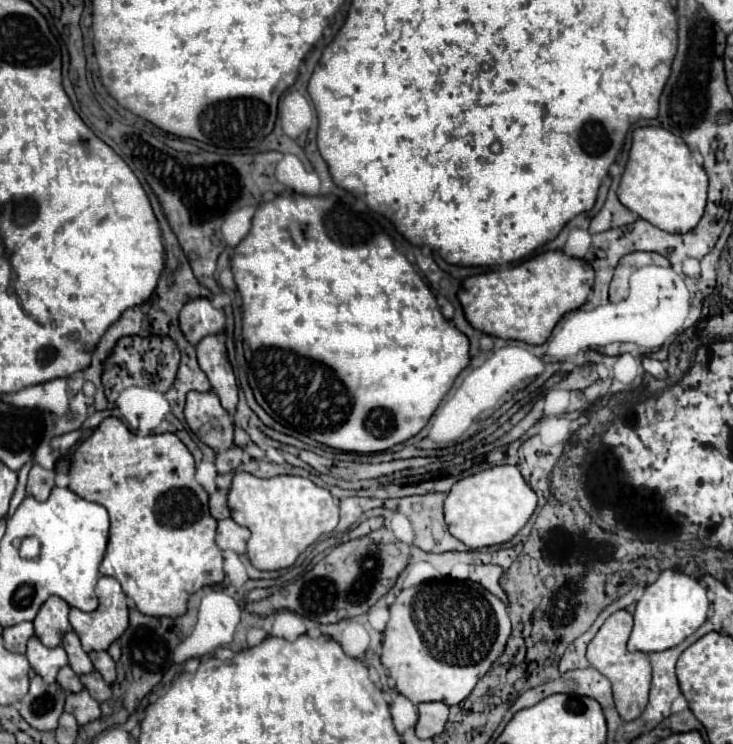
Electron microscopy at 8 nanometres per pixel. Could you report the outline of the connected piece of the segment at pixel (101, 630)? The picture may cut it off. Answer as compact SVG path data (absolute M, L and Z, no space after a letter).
M100 577L96 585L96 595L100 599L100 605L92 613L76 613L70 609L70 625L74 633L80 637L82 649L86 653L90 651L106 651L112 641L116 641L128 627L128 605L126 605L126 595L122 593L120 583L114 577Z

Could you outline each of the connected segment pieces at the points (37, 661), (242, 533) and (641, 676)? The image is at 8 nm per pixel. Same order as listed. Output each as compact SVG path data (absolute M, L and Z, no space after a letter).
M36 637L28 641L26 657L30 661L30 667L44 679L44 683L54 683L58 671L68 665L68 657L62 647L48 649L44 647Z
M222 519L218 521L216 529L216 545L226 551L236 551L236 553L246 553L246 543L250 539L250 531L232 519Z
M628 611L612 613L604 625L598 629L594 639L588 643L586 659L594 669L598 669L604 677L610 679L614 691L616 711L624 721L634 721L642 715L648 703L648 689L650 689L650 661L646 653L630 653L626 649L626 641L632 631L632 615Z

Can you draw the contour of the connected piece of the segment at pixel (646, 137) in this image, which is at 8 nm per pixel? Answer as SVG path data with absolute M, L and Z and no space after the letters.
M638 127L632 131L632 147L620 179L618 199L638 217L668 233L694 229L706 207L708 177L692 159L688 145L662 127Z

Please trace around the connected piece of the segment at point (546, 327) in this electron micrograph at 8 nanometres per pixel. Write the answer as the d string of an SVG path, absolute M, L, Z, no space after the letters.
M548 251L502 269L506 271L468 277L456 297L464 309L466 321L474 329L502 339L524 341L528 345L546 343L560 317L584 305L594 283L592 265L584 259L568 257L562 251Z

